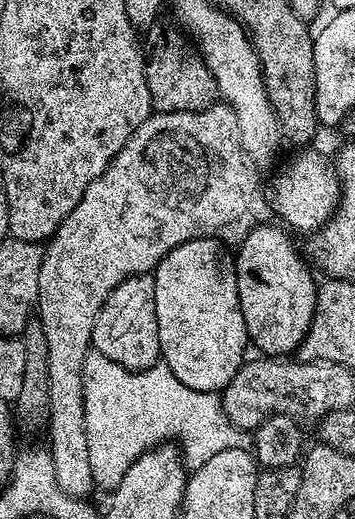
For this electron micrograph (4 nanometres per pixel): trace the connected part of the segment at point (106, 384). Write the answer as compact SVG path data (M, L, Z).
M91 351L88 357L88 431L92 478L99 489L107 490L118 487L140 454L163 442L180 445L190 470L204 466L208 458L224 450L249 449L252 444L251 433L237 428L222 409L219 393L184 386L161 362L148 370L130 372L96 351Z

